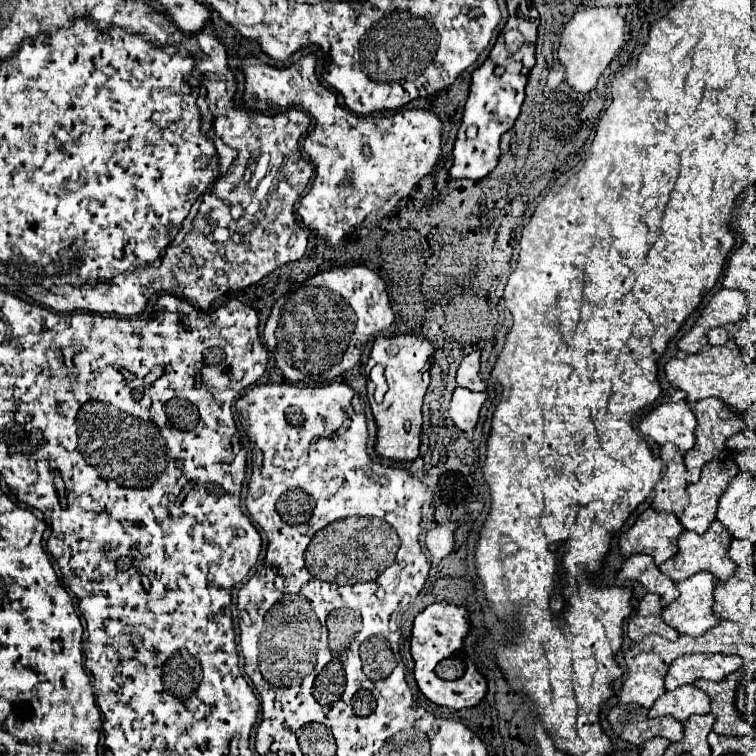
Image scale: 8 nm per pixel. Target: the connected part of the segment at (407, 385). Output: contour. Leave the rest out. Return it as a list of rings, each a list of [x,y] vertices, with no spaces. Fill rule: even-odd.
[[[392,336],[392,338],[376,338],[368,366],[384,366],[384,376],[388,382],[388,392],[382,402],[376,402],[373,397],[375,384],[367,381],[367,396],[372,414],[378,426],[378,436],[374,450],[378,456],[396,462],[412,462],[418,458],[420,448],[420,432],[422,432],[422,398],[426,394],[430,376],[428,364],[434,354],[434,348],[428,340],[420,336]]]

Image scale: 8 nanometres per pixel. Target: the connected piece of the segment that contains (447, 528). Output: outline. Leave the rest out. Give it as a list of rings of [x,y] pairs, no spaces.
[[[446,522],[446,524],[436,524],[428,530],[426,534],[426,548],[434,560],[442,560],[452,552],[454,546],[454,530],[456,522]]]

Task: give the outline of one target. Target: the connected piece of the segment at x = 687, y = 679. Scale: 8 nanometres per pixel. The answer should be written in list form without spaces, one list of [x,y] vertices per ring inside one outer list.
[[[684,654],[670,664],[666,674],[666,690],[692,684],[698,678],[722,680],[742,666],[742,658],[726,654]]]

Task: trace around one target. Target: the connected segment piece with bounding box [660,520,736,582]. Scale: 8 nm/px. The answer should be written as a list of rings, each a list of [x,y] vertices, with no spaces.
[[[718,520],[704,534],[694,534],[694,532],[686,530],[678,538],[678,552],[676,552],[676,556],[672,556],[664,564],[660,564],[660,570],[664,574],[670,574],[670,578],[674,578],[674,580],[684,580],[684,578],[690,578],[696,572],[708,570],[708,572],[712,572],[716,576],[718,582],[722,582],[722,580],[730,578],[736,572],[736,564],[728,558],[730,542],[732,542],[732,536],[728,534],[728,530]]]

